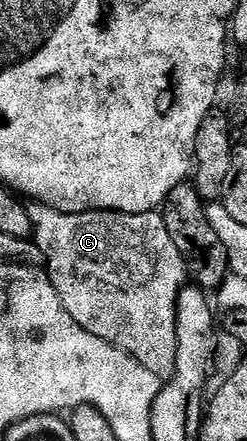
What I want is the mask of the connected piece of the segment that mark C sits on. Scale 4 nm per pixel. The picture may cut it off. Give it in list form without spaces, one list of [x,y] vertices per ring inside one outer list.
[[[31,201],[28,209],[34,224],[34,243],[46,251],[46,265],[52,284],[68,308],[68,316],[92,336],[100,336],[117,350],[131,354],[148,372],[169,379],[176,368],[176,318],[184,287],[188,282],[187,262],[168,232],[161,213],[149,210],[133,214],[115,210],[93,210],[83,214],[60,212],[43,202]]]

